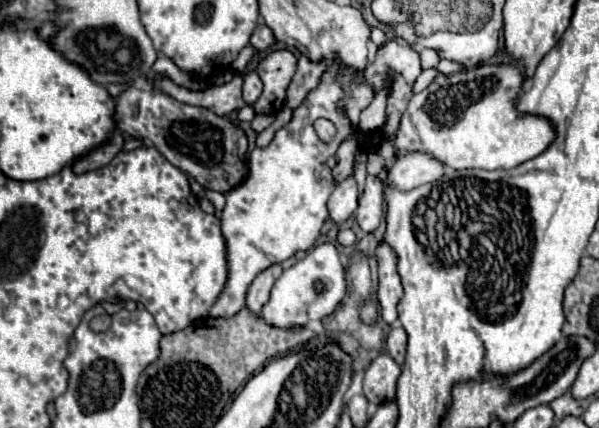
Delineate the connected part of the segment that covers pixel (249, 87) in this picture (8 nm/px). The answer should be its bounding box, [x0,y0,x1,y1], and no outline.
[244,73,262,105]

